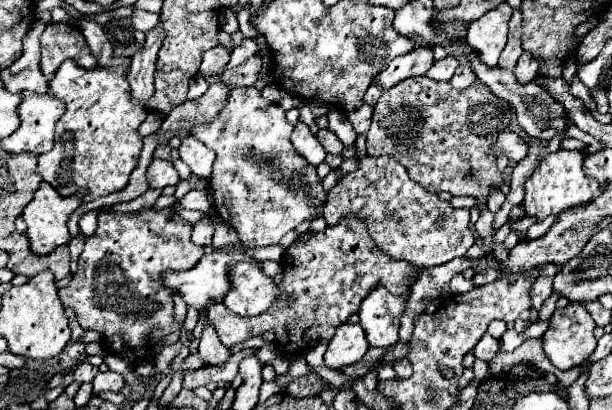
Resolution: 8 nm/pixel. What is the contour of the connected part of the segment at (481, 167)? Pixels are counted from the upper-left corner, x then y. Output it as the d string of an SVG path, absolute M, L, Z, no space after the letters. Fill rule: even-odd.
M419 75L401 81L399 85L383 91L383 95L379 97L373 109L373 123L367 131L367 155L389 155L409 171L409 177L413 181L417 181L431 193L449 191L453 195L473 195L481 201L479 209L485 209L491 187L499 189L503 185L503 175L499 173L495 161L489 157L489 151L499 133L509 127L511 119L511 105L507 101L501 101L499 97L493 97L491 89L481 81L477 81L469 89L457 91L449 83L439 83L425 75Z

